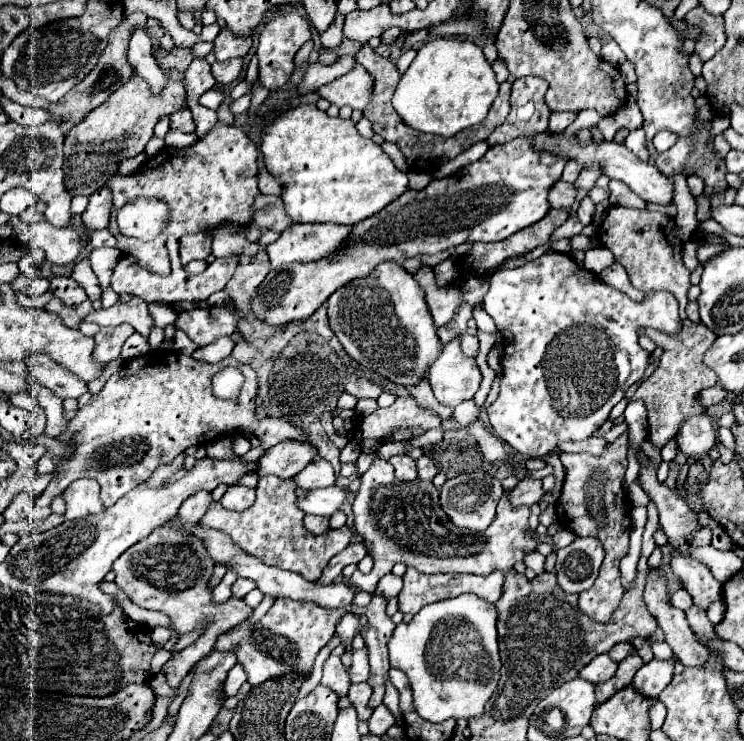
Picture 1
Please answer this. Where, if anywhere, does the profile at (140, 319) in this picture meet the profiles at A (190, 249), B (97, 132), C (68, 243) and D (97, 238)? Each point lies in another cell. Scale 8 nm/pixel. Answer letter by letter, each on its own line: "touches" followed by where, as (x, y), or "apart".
A: apart
B: apart
C: apart
D: apart

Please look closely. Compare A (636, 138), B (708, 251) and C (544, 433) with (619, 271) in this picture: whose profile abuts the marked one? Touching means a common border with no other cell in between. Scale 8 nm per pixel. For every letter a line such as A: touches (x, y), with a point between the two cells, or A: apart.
A: apart
B: apart
C: touches (620, 291)

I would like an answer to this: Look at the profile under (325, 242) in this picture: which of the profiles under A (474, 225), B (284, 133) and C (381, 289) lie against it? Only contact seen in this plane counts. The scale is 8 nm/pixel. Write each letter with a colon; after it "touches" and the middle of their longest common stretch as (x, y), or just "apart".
A: touches (318, 259)
B: touches (324, 222)
C: apart

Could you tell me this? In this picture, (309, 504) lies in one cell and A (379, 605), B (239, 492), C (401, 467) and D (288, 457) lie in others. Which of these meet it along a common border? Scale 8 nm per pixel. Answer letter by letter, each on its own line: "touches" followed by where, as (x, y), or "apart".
A: apart
B: apart
C: apart
D: apart

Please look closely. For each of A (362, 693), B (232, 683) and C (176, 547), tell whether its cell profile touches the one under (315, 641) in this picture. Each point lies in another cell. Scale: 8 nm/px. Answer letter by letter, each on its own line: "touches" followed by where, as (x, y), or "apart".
A: apart
B: touches (243, 670)
C: touches (225, 631)

